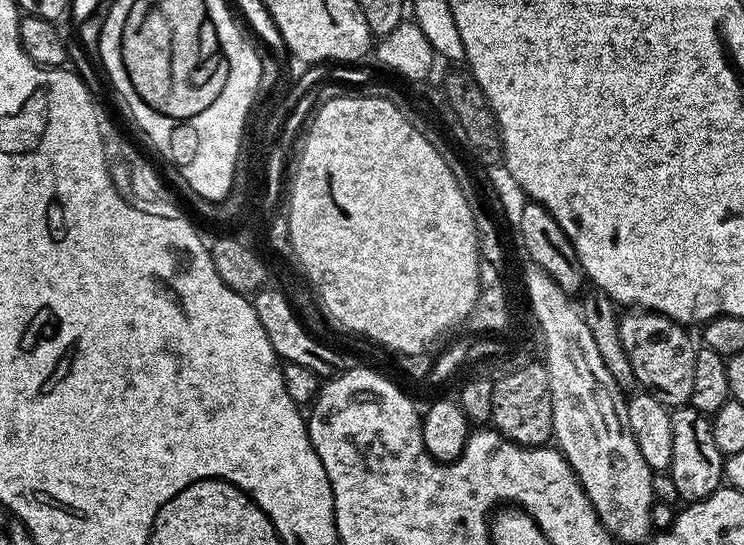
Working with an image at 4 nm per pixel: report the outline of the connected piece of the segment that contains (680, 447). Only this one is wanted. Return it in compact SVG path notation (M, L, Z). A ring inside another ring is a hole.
M690 406L673 409L669 415L674 434L674 450L671 452L669 476L677 487L680 500L689 504L702 501L717 491L723 483L724 457L715 445L712 423Z

